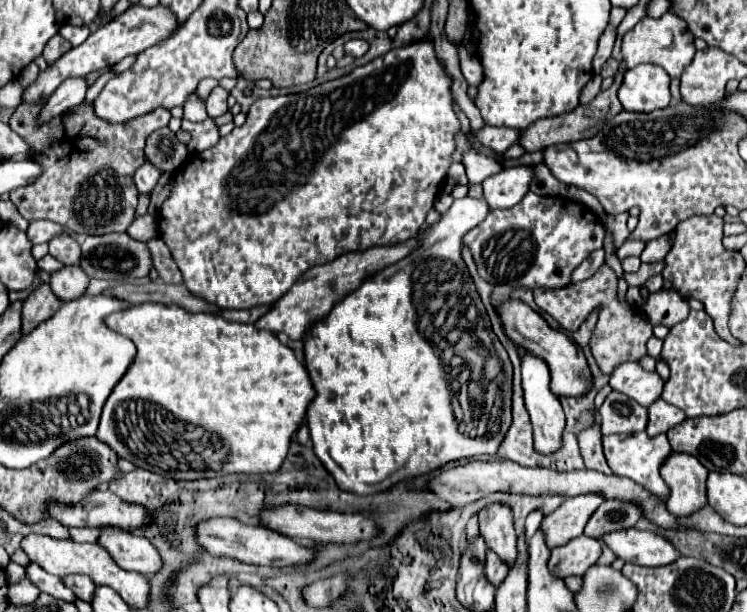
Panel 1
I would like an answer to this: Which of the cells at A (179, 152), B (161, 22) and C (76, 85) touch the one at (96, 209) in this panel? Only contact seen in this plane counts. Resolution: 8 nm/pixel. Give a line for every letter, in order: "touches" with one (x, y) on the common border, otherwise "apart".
A: touches (146, 138)
B: touches (30, 104)
C: touches (59, 113)

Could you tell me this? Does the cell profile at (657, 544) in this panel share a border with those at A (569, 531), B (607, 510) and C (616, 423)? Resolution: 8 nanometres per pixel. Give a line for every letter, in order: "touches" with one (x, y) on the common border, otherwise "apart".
A: apart
B: touches (616, 530)
C: apart

